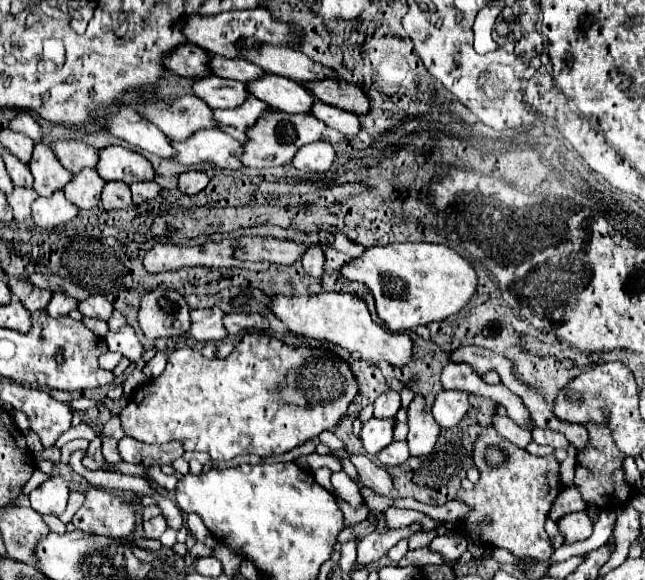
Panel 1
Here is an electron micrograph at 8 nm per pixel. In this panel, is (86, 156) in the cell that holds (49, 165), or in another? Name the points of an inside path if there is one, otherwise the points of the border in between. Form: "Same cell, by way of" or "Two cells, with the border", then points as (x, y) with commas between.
Two cells, with the border (51, 144), (53, 152), (55, 152), (55, 154), (57, 155), (59, 162), (61, 162), (61, 164), (67, 170), (69, 170), (71, 174), (74, 175)

